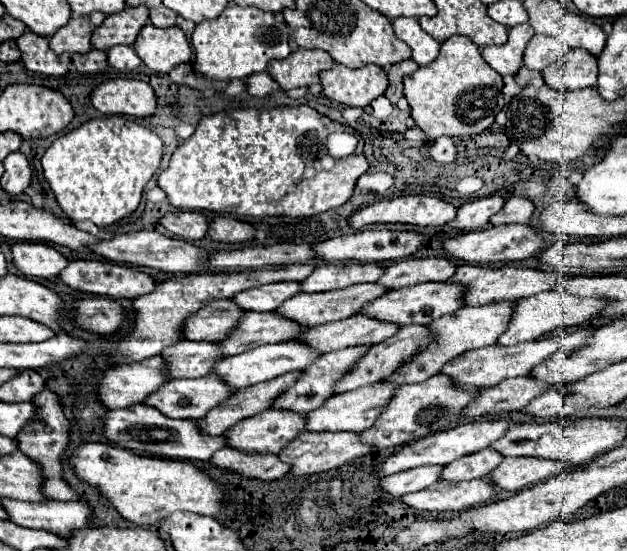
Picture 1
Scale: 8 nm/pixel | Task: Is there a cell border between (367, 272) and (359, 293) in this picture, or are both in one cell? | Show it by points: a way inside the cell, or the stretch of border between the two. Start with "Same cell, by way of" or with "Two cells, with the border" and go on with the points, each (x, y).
Two cells, with the border (302, 292), (327, 292), (328, 290), (347, 288), (348, 286), (353, 286), (354, 284), (372, 283), (378, 281)

